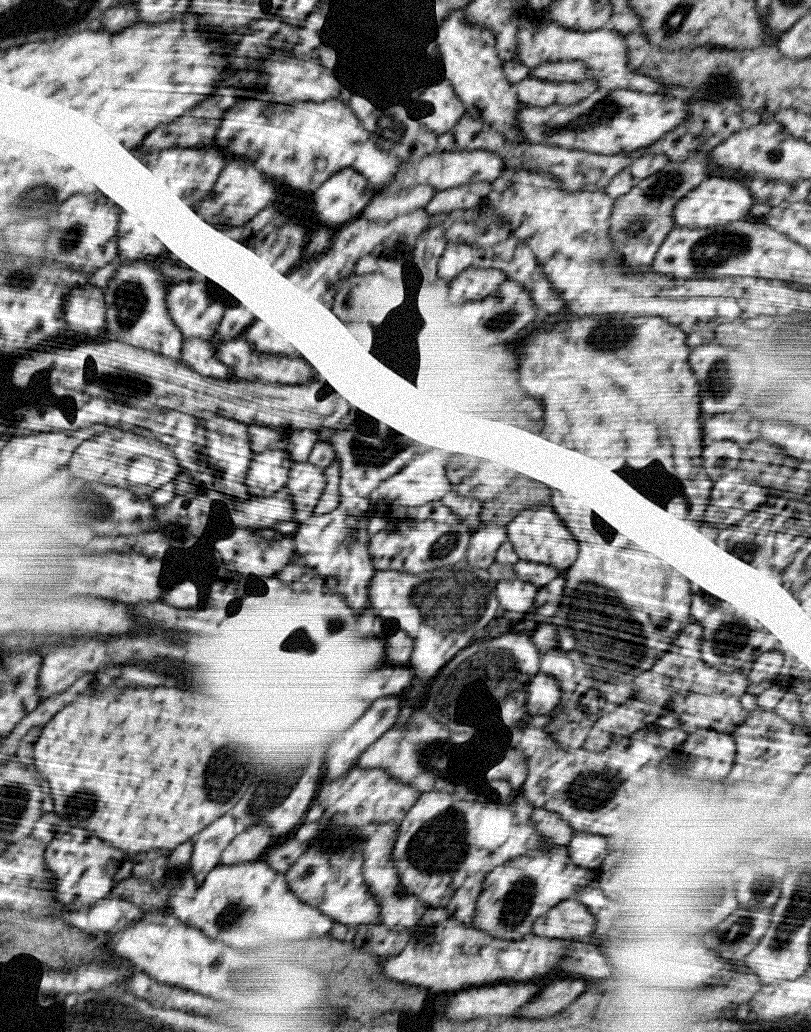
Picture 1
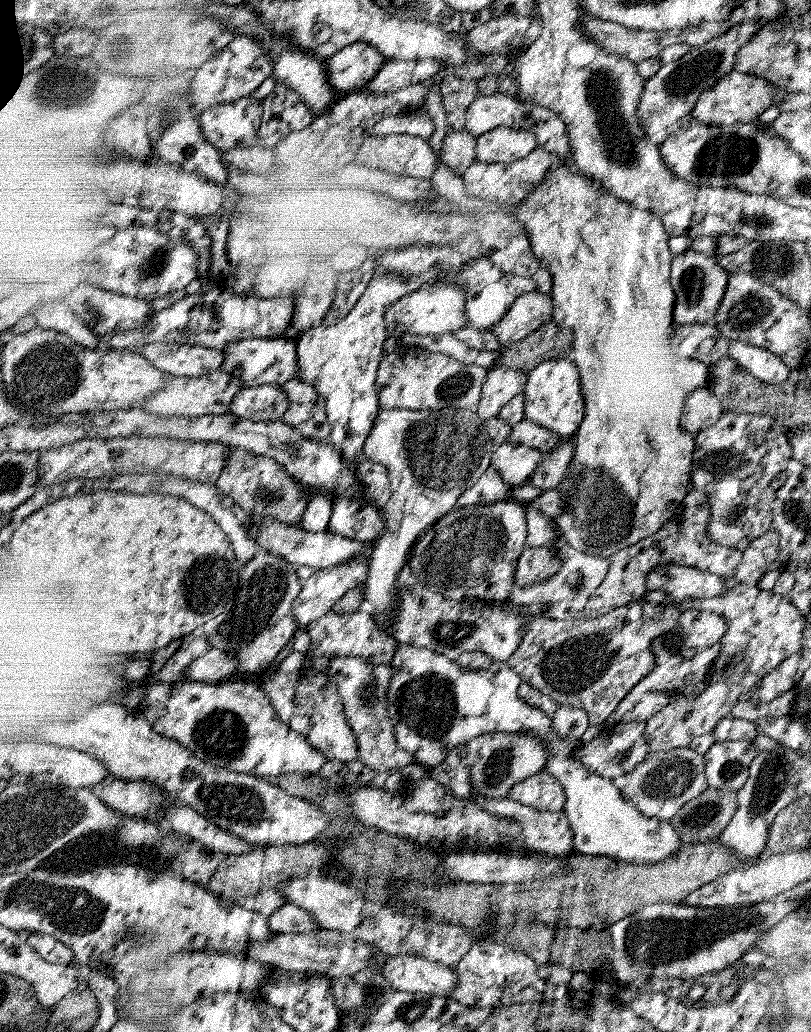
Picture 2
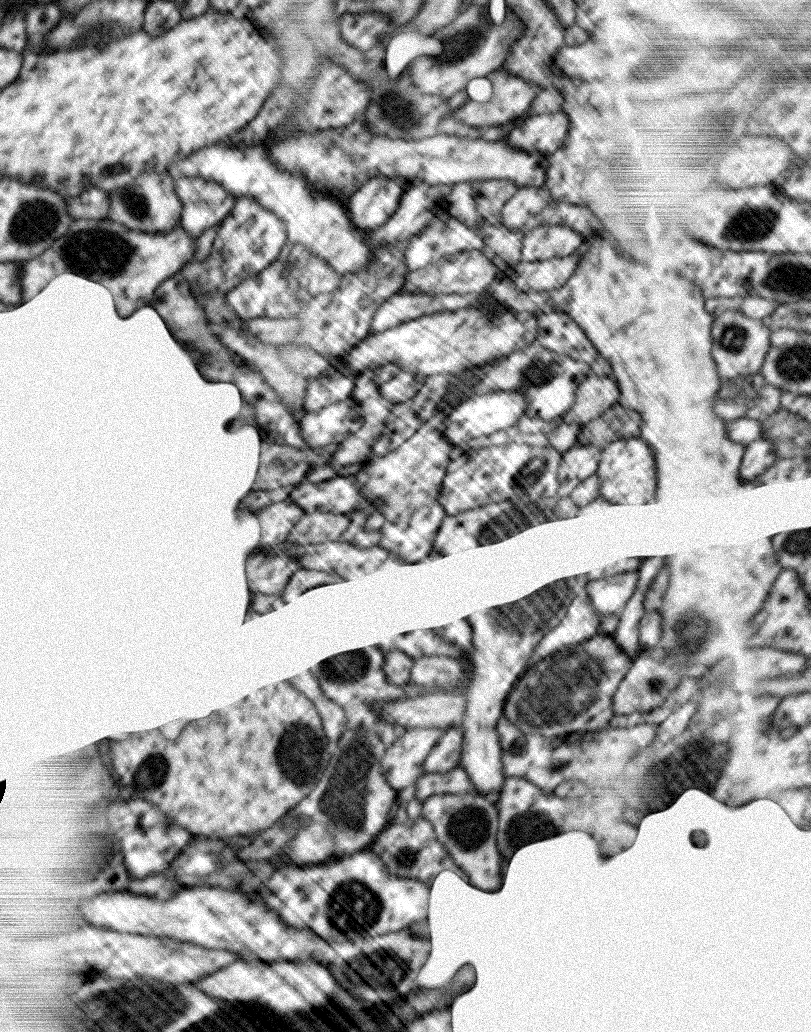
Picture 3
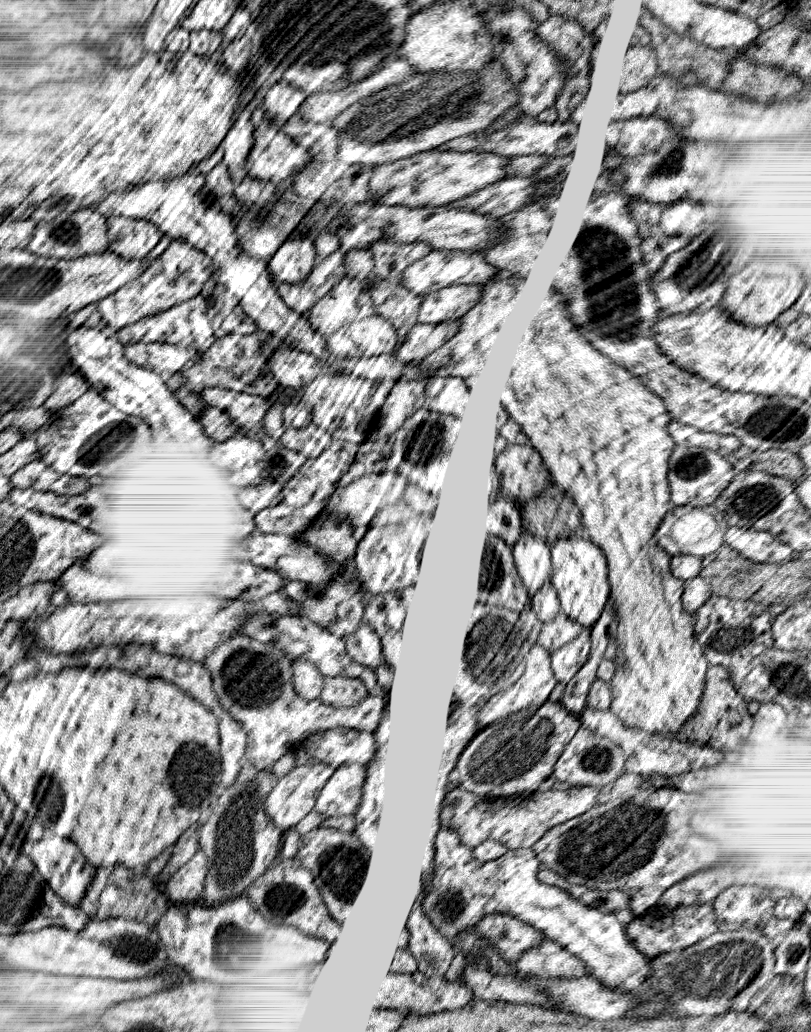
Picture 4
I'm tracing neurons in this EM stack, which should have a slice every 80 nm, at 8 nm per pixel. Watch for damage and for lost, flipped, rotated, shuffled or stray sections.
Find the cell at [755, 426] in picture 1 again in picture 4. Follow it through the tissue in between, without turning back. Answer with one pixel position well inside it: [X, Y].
[696, 531]

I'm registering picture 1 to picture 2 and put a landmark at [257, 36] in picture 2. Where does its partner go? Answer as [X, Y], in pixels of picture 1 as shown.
[244, 168]

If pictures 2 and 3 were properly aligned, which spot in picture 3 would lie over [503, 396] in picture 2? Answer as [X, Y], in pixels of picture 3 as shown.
[577, 477]

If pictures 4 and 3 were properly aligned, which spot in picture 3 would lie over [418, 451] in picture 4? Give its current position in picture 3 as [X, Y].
[530, 381]

